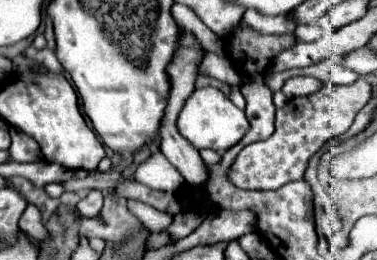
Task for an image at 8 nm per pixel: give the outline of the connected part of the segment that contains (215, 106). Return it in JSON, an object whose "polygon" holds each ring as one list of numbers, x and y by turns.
{"polygon":[[200,88,200,90,194,90,190,94,190,98,186,100,182,112,178,114,176,128,196,150,210,148,210,150,222,152,222,150,232,148,246,134,250,124,248,124,244,112,240,108,236,108,220,90]]}

